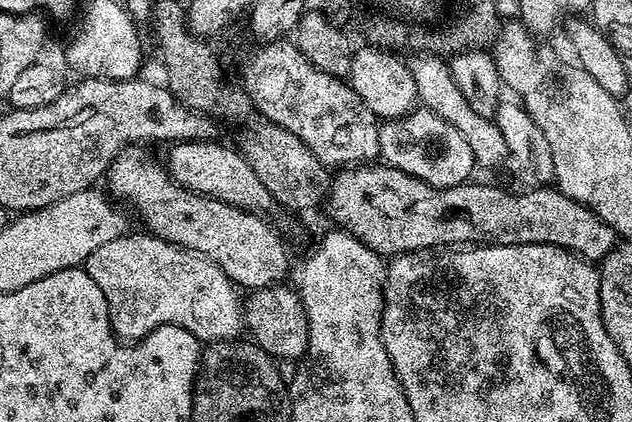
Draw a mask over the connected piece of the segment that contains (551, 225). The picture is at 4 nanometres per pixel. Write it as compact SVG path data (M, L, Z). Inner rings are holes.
M371 162L369 164L359 164L357 166L347 166L337 173L338 177L333 177L332 183L328 188L328 204L330 200L330 216L335 220L337 227L341 231L352 234L364 246L371 248L373 252L378 253L383 258L393 258L402 256L406 252L425 252L427 250L442 250L445 244L454 244L450 246L482 246L488 244L499 244L500 246L520 246L521 244L547 244L548 246L560 246L567 248L570 252L582 257L583 260L591 262L601 262L614 251L616 247L616 233L608 222L601 220L594 211L572 198L568 198L562 192L559 192L554 186L534 186L531 192L518 192L513 196L510 192L505 192L502 188L497 188L494 184L474 184L467 182L456 185L454 188L437 188L429 185L428 182L421 181L420 178L409 176L402 170L392 168L385 162Z

